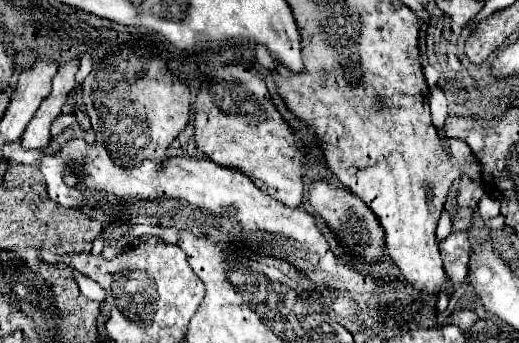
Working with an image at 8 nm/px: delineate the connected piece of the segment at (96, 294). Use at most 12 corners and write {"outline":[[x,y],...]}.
{"outline":[[78,271],[73,276],[80,292],[92,301],[104,302],[98,283]]}

